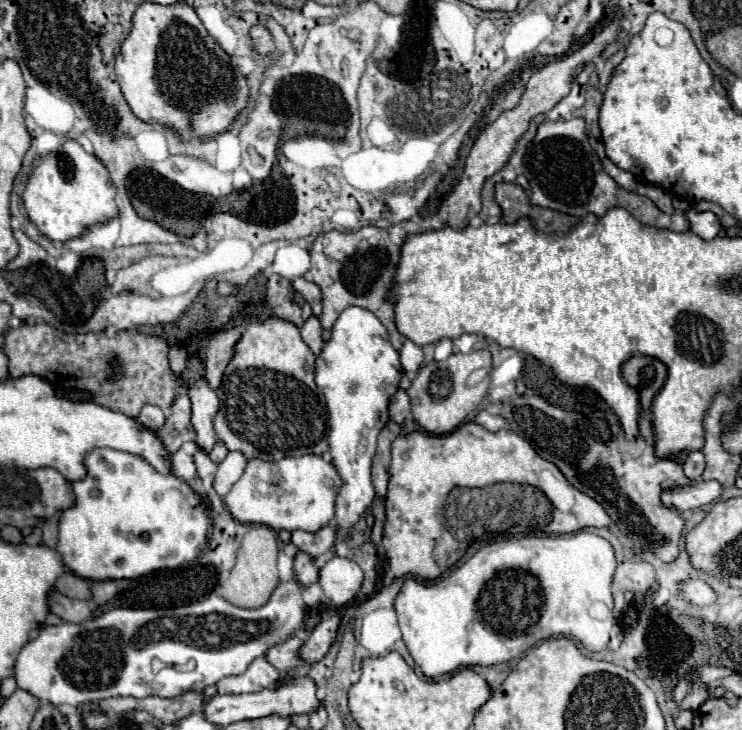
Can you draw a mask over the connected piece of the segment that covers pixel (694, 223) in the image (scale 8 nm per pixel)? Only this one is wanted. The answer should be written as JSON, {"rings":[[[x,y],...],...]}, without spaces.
{"rings":[[[688,208],[684,212],[684,216],[690,222],[690,232],[694,232],[696,236],[700,236],[704,240],[712,240],[722,230],[718,218],[712,212],[698,212],[696,208]]]}

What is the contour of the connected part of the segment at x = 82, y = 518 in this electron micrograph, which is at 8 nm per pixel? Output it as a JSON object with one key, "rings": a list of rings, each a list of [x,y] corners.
{"rings":[[[112,448],[90,450],[84,458],[84,468],[86,478],[70,482],[74,504],[62,510],[58,522],[58,544],[54,548],[72,572],[89,580],[138,578],[156,570],[192,562],[206,546],[210,526],[208,512],[192,488],[172,472],[160,474],[140,456]]]}

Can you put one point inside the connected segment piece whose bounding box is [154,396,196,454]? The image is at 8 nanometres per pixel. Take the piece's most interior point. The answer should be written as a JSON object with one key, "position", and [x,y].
{"position":[177,429]}

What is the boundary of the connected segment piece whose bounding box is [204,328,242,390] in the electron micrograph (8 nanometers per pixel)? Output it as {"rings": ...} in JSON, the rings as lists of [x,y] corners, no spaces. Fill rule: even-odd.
{"rings":[[[228,328],[218,332],[210,344],[208,344],[208,352],[206,352],[206,372],[204,372],[204,380],[208,382],[208,386],[212,390],[216,390],[222,382],[222,374],[224,368],[228,364],[228,360],[232,358],[232,346],[234,342],[240,338],[240,328]]]}

